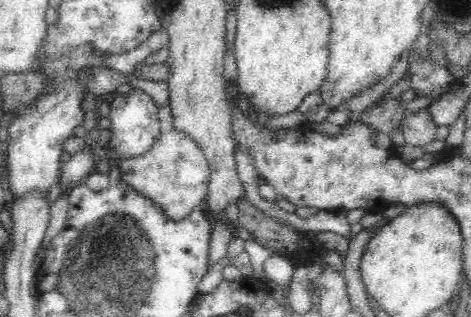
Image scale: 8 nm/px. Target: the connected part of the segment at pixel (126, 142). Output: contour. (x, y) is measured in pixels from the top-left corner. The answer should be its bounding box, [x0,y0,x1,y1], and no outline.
[107,88,165,159]

